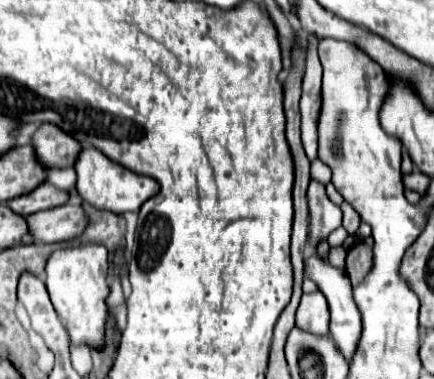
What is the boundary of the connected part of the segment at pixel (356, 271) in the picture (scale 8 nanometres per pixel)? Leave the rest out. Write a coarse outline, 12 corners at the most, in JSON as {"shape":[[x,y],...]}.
{"shape":[[372,237],[358,239],[346,255],[352,285],[372,267]]}

